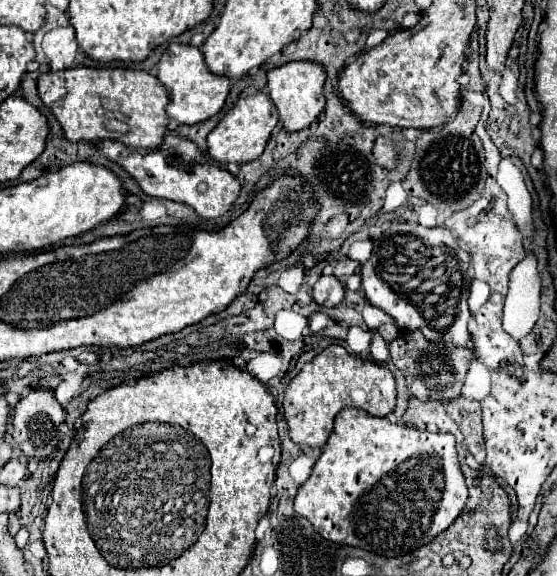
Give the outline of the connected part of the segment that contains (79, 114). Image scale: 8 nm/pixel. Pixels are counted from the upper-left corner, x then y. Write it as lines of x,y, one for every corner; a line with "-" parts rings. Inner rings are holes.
72,67
62,71
48,71
38,77
38,95
42,103
58,119
66,139
70,141
100,141
114,139
124,143
128,149
158,147
166,135
168,117
164,107
168,103
166,89
156,81
154,75
140,69
122,67
-
106,119
118,119
128,125
126,133
108,131
104,127

